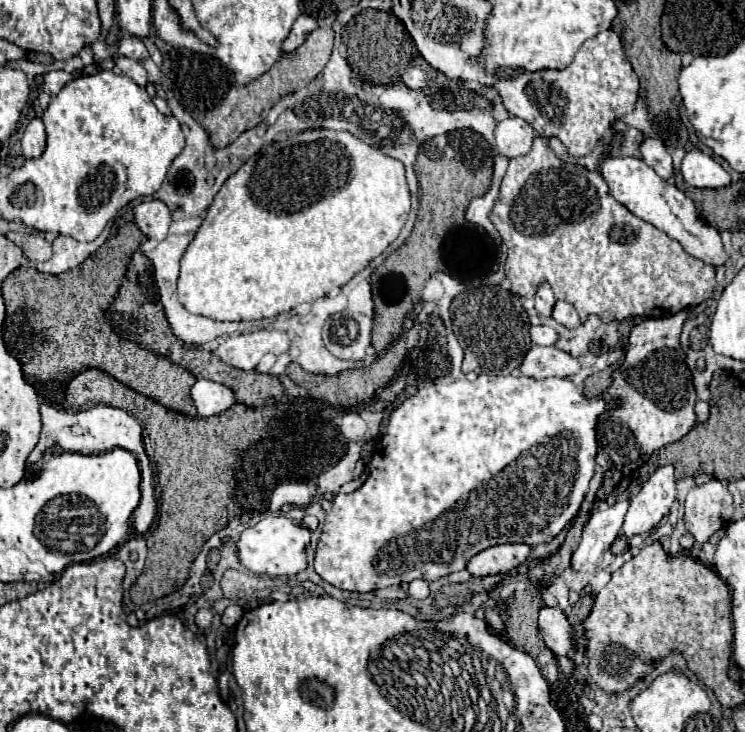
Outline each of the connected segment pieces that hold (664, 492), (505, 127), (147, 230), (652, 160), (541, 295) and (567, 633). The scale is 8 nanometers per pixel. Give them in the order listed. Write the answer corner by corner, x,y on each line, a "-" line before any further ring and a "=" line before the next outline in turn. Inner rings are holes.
659,467
641,491
629,501
629,511
623,521
623,535
647,535
669,513
675,501
675,477
673,467
=
509,117
497,127
497,151
507,157
521,157
531,151
535,131
529,123
519,117
=
157,199
143,201
133,207
133,213
135,213
135,223
147,237
153,237
157,241
167,237
171,215
163,201
157,201
=
645,137
645,141
639,145
641,149
641,157
643,161
657,171
657,175
661,179
671,179
673,177
673,161
671,155
667,153
665,145
661,139
653,139
653,137
=
541,283
539,289
537,289
537,295
535,295
535,309
537,309
537,313
543,319
549,319
551,311
553,311
553,305
555,305
555,295
553,295
551,287
547,283
=
541,607
539,617
537,617
537,625
539,625
539,631
541,631
545,645
555,655
567,655
573,649
571,625
559,607

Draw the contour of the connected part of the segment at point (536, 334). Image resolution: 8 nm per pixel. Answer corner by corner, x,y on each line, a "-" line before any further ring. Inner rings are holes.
537,325
537,327
531,327
531,341
535,345
555,345
557,341
557,331
549,325

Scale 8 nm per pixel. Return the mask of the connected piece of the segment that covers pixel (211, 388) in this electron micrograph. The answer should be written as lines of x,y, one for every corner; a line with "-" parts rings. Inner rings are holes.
209,379
195,381
195,385
191,387
191,399
201,417
223,413
225,409
229,409
235,403
235,395
229,387
209,381

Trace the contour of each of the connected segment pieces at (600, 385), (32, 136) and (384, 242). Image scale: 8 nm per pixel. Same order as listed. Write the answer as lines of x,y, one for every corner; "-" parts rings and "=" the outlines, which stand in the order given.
607,367
605,371
599,371
599,373
591,375
585,381
585,387
583,387
585,397
599,397
611,383
611,371
613,371
613,367
=
39,117
31,119
29,125
25,127
25,133
21,137
21,149
25,159
39,157
45,149
45,125
=
309,129
299,133
297,137
275,141
267,147
263,147
259,153
255,153
251,159
247,159
219,189
213,203
207,209
207,217
203,219
199,231
195,233
193,241
185,249
181,257
181,273
177,283
177,293
181,305
195,315
203,315
215,321
255,321
265,317
275,317
279,313
291,311
293,307
315,301
319,297
325,297
331,289
343,287
353,275
357,275
371,259
381,255
387,245
399,235
403,223
407,221
407,213
411,209
409,201
409,187
405,181
405,169
403,163
383,155
379,149
363,143
355,135
347,131
329,131
329,129

